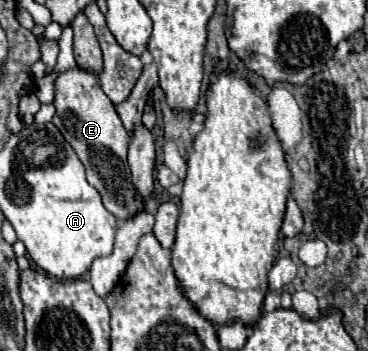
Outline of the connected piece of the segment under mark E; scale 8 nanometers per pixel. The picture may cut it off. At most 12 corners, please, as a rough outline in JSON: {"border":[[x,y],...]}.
{"border":[[97,75],[55,79],[55,127],[107,211],[143,209],[127,165],[129,133]]}

